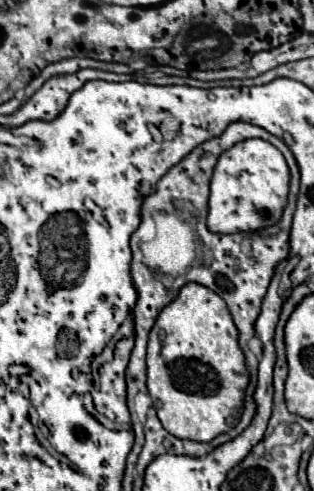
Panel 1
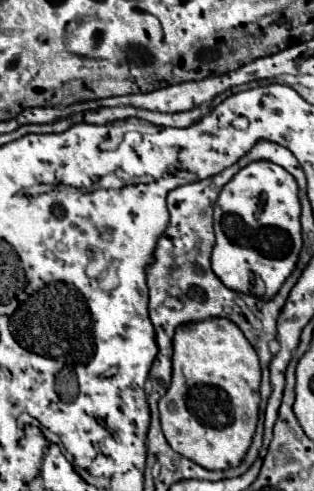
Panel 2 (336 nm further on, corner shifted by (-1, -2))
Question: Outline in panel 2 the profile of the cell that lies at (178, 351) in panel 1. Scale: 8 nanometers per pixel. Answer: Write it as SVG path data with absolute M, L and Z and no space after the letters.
M229 319L181 325L173 339L173 381L159 401L161 427L169 445L211 471L237 467L255 433L259 415L259 357Z

